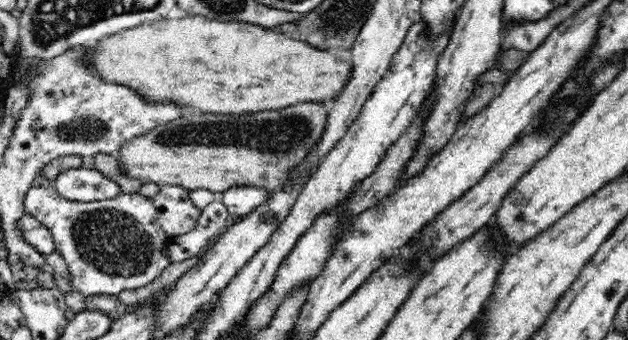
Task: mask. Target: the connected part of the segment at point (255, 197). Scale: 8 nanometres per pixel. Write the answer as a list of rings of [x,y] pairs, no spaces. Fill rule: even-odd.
[[[237,186],[223,193],[222,199],[229,213],[243,217],[265,205],[269,200],[269,193],[255,186]]]

